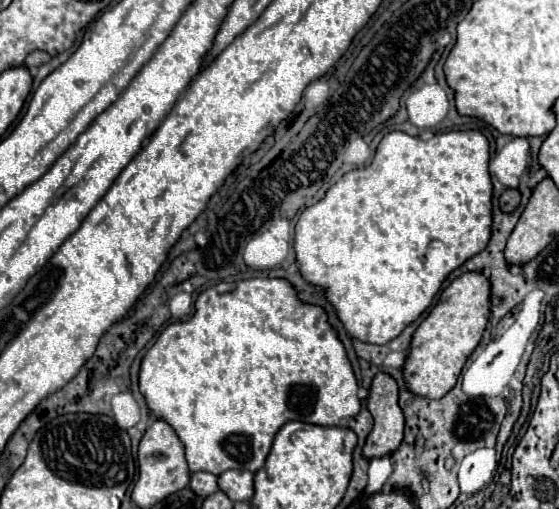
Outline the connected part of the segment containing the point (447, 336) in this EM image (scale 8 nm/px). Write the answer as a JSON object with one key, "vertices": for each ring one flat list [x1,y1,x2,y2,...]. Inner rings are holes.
{"vertices":[[482,273,456,277,440,295,438,303,414,331,402,367,404,383,410,393,430,399,444,397,454,385,468,359,482,339,490,319,490,281]]}

